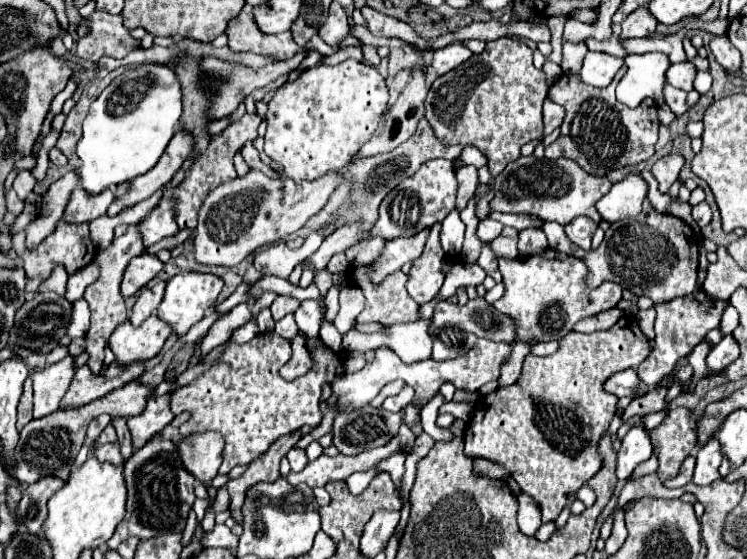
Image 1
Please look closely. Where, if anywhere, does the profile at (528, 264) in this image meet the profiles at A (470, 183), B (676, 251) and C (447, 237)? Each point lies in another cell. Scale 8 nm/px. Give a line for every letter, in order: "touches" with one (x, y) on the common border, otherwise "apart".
A: apart
B: touches (587, 268)
C: apart

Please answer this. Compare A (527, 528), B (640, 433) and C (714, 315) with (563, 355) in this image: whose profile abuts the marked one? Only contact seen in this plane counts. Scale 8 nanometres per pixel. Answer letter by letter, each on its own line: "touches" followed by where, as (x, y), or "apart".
A: touches (535, 502)
B: apart
C: touches (644, 359)

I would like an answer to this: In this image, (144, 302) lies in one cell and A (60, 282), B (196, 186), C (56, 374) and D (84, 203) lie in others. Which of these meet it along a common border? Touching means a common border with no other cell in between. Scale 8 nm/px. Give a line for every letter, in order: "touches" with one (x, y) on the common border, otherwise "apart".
A: apart
B: apart
C: apart
D: apart

